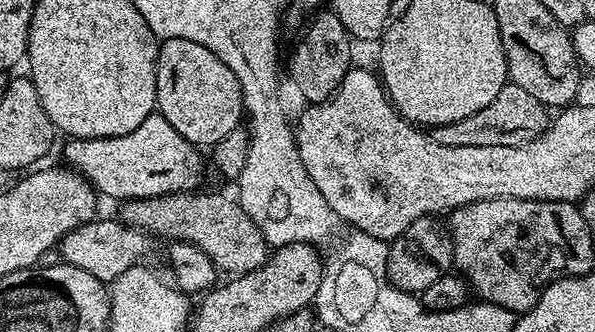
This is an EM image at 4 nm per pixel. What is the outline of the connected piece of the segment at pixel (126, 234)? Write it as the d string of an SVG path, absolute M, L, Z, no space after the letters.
M90 218L89 222L67 233L59 244L60 258L79 269L87 269L91 277L99 282L111 285L127 269L144 264L145 258L153 251L154 240L144 231L129 227L126 223L113 219Z

